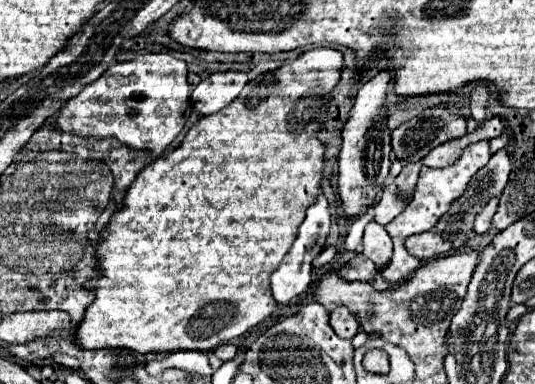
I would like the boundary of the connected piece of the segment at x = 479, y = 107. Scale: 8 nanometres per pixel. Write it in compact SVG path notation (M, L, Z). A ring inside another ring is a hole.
M483 81L475 83L475 87L471 91L469 109L471 109L471 117L477 121L477 125L481 125L485 121L485 107L487 107L489 99L491 99L491 93L489 93L487 83L483 83Z

